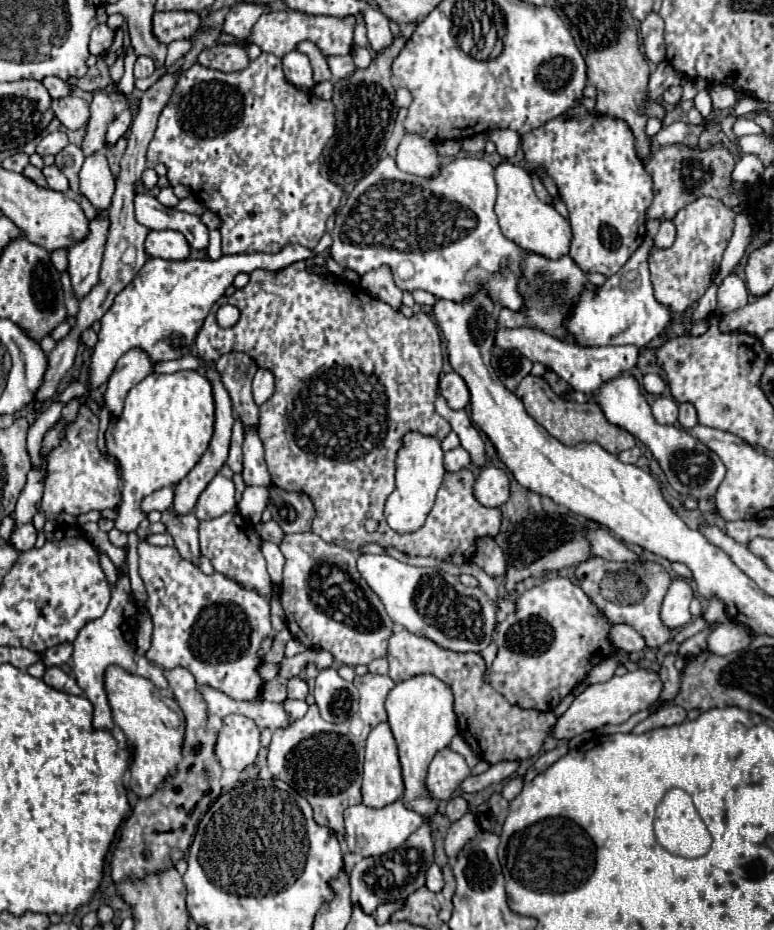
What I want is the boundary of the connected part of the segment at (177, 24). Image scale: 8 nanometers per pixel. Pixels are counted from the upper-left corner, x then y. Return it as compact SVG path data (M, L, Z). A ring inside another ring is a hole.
M164 11L154 13L154 35L162 43L190 39L200 29L200 15L196 11Z

